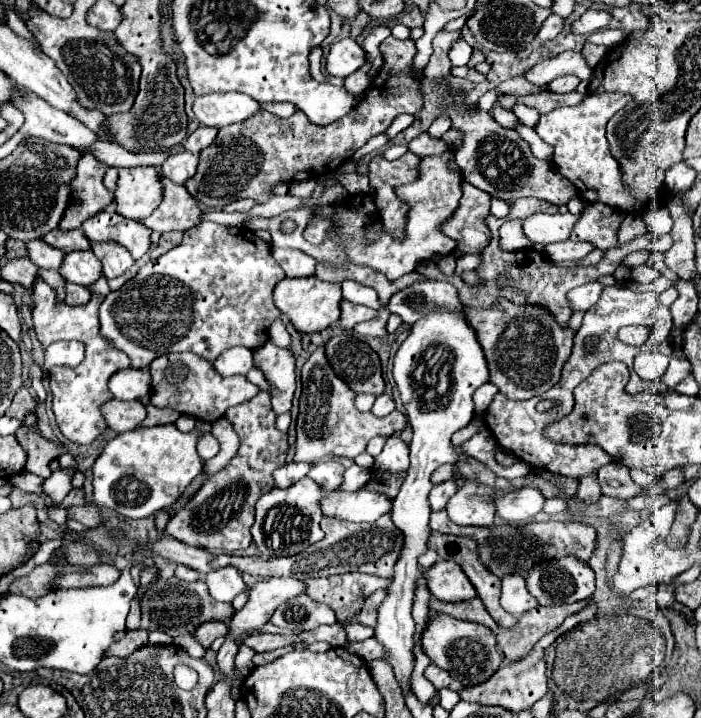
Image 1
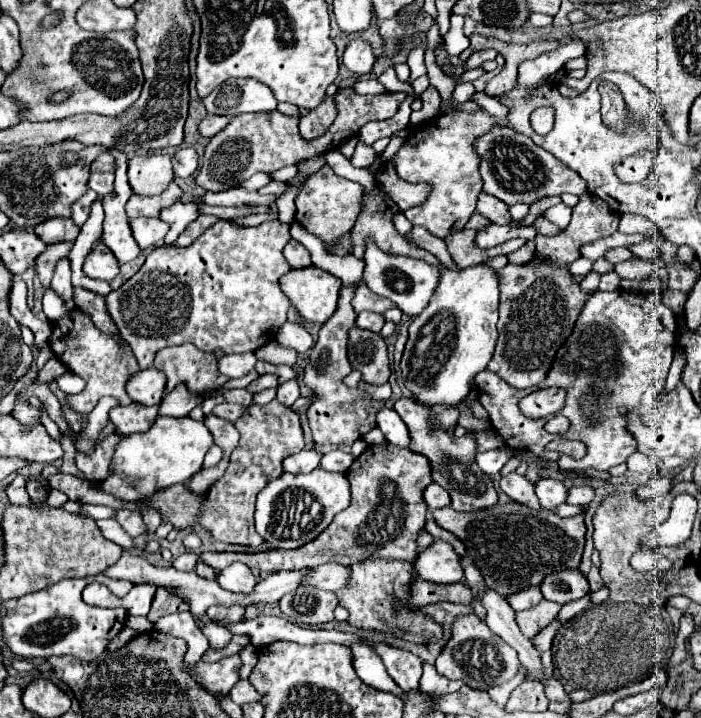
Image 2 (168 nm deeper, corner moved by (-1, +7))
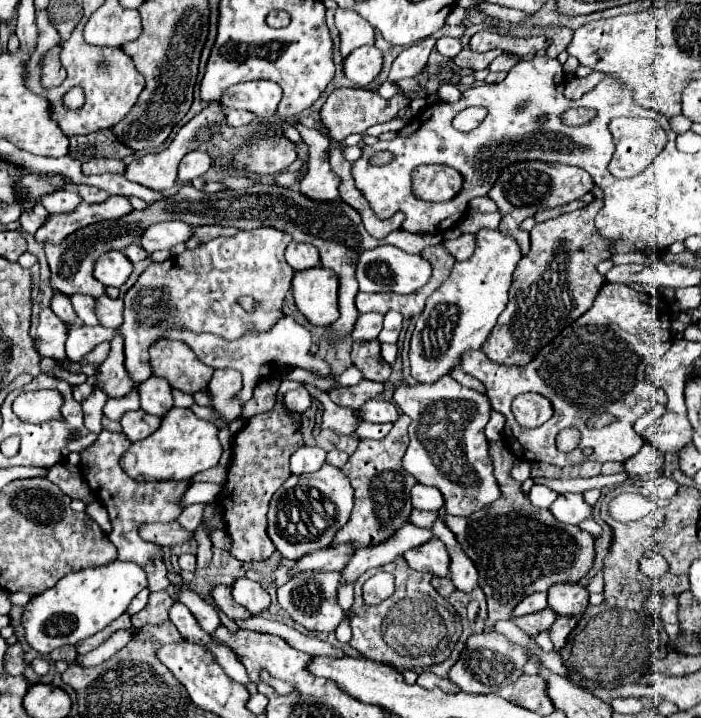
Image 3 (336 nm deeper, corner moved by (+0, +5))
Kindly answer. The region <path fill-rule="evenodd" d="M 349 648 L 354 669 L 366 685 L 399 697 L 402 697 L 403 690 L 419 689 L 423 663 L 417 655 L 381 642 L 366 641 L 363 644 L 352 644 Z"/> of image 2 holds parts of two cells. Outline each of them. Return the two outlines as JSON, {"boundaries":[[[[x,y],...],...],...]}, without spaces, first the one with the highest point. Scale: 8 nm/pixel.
{"boundaries":[[[[366,641],[366,643],[369,648],[379,653],[388,675],[398,687],[402,690],[419,689],[423,663],[417,655],[381,642]]],[[[366,642],[363,644],[352,644],[349,648],[354,669],[362,682],[370,687],[375,687],[375,689],[402,697],[403,690],[388,675],[379,653],[369,648]]]]}

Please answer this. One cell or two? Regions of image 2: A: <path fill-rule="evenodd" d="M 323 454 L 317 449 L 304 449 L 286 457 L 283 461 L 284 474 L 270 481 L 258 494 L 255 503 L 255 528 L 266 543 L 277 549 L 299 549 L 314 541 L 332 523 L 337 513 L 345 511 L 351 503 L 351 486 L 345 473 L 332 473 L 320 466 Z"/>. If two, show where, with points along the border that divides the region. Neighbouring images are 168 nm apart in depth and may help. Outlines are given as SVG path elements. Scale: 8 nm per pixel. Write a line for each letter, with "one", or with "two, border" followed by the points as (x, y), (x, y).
A: two, border (319, 466), (316, 466), (307, 473), (284, 472)

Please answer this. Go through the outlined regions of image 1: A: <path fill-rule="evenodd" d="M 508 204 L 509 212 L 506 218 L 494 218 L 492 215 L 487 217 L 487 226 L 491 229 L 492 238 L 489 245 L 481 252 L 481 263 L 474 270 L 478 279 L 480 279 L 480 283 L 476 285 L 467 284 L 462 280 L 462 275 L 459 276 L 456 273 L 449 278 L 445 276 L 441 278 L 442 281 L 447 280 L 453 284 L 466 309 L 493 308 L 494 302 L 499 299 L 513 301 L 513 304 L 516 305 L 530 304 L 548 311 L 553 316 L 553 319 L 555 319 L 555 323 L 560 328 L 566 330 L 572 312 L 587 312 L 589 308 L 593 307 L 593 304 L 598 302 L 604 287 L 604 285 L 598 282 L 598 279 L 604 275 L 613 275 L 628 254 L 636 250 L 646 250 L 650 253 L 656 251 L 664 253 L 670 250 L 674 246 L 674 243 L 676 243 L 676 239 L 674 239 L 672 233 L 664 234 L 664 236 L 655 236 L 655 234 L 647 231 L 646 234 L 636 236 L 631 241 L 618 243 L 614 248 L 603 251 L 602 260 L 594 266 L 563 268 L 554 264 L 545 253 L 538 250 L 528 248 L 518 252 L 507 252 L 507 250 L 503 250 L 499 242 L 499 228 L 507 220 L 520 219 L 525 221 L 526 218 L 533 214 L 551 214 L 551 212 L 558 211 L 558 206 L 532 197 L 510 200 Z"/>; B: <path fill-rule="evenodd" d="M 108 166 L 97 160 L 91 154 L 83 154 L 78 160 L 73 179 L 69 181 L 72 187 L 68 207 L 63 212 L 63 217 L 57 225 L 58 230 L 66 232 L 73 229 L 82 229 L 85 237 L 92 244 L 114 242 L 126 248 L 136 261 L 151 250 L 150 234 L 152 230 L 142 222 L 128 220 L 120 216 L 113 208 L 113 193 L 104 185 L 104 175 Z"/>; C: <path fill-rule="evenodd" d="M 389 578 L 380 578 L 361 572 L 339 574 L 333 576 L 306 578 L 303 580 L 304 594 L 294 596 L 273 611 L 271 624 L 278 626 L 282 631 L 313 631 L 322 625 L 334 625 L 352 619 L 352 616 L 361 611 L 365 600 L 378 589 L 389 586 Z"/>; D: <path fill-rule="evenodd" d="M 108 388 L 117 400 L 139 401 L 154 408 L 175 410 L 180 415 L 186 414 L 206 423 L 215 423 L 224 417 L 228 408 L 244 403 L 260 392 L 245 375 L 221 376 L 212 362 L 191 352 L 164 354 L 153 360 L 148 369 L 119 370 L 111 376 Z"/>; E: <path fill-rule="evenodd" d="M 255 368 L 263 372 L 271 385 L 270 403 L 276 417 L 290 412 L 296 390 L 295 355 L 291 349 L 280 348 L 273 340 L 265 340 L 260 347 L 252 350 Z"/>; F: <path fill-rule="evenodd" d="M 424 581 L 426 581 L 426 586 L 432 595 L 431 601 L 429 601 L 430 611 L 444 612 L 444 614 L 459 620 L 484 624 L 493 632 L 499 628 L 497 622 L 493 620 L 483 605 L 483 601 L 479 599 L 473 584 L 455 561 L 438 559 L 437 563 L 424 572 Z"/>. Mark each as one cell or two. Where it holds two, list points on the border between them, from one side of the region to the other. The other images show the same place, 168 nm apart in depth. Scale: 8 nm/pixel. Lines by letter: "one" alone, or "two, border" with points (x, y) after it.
A: two, border (597, 281), (594, 280), (577, 285), (567, 294), (568, 306), (572, 311)
B: two, border (112, 207), (110, 206), (98, 211), (87, 219), (80, 226), (81, 228)
C: two, border (304, 593), (317, 601), (325, 603), (332, 610), (338, 621)
D: two, border (148, 369), (151, 388), (148, 404)
E: one
F: two, border (432, 597), (434, 596), (451, 603), (477, 597)

